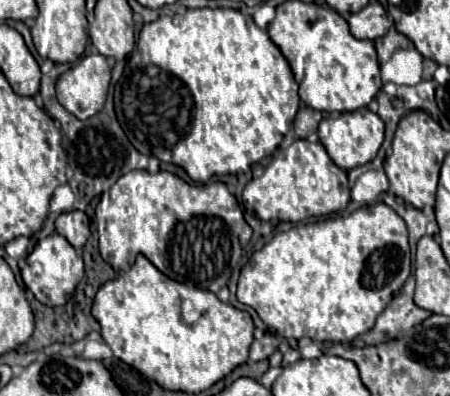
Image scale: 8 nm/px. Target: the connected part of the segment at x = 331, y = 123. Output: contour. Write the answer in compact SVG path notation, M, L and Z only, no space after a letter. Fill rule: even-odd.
M368 107L350 111L350 113L340 113L332 115L320 121L318 125L318 137L324 149L328 151L330 159L340 167L340 169L354 169L358 165L364 165L372 161L384 141L384 123L376 113L372 113Z

